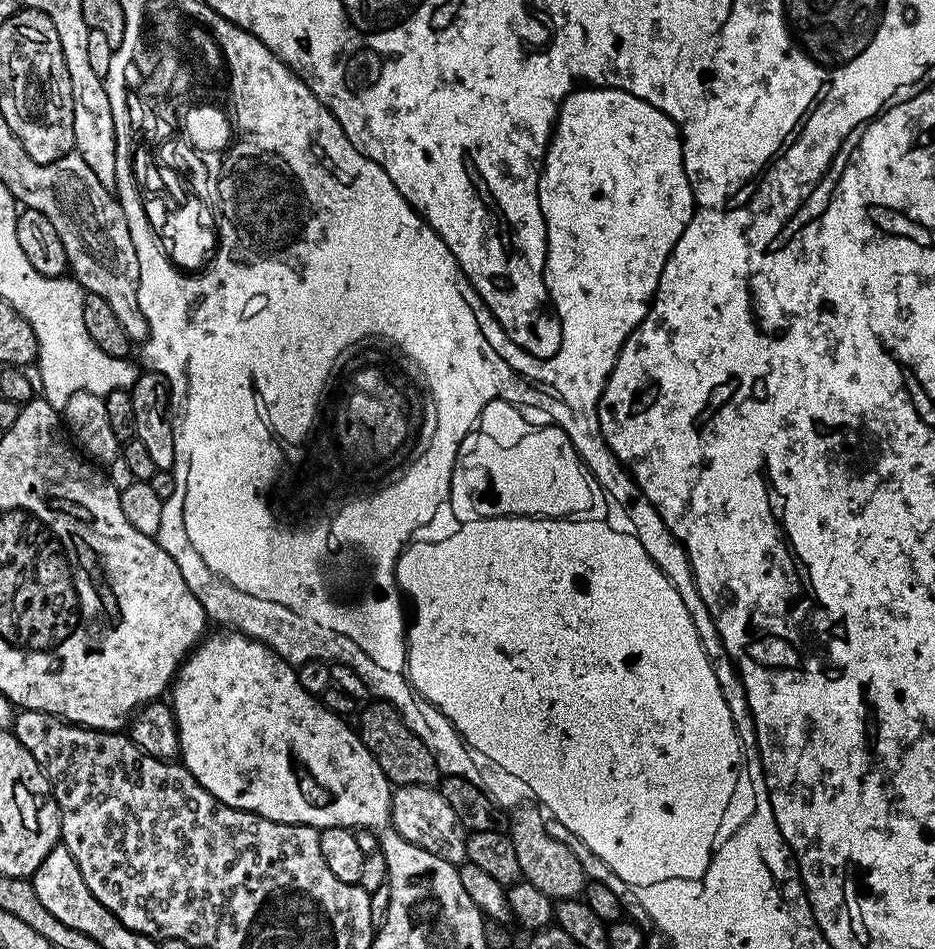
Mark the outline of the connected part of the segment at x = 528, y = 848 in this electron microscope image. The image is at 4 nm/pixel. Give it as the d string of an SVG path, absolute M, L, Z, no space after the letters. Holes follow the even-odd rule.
M530 806L528 816L520 816L520 820L516 820L516 836L528 836L528 840L514 842L520 875L530 882L530 886L538 886L538 890L542 890L542 894L546 894L554 902L575 900L583 893L586 873L582 870L582 865L574 854L574 850L558 842L558 838L551 837L544 825L545 819L545 813L539 807ZM524 820L528 820L528 824L524 824Z

